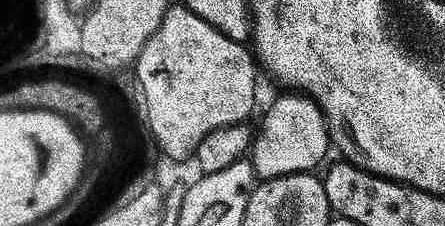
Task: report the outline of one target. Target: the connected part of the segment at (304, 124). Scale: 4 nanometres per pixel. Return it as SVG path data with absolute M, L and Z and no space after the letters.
M284 93L280 95L264 111L260 119L260 128L255 128L250 144L250 162L252 170L261 180L293 175L299 171L309 173L317 170L316 166L327 157L330 152L330 140L328 138L328 122L324 119L324 112L313 99L303 93Z

